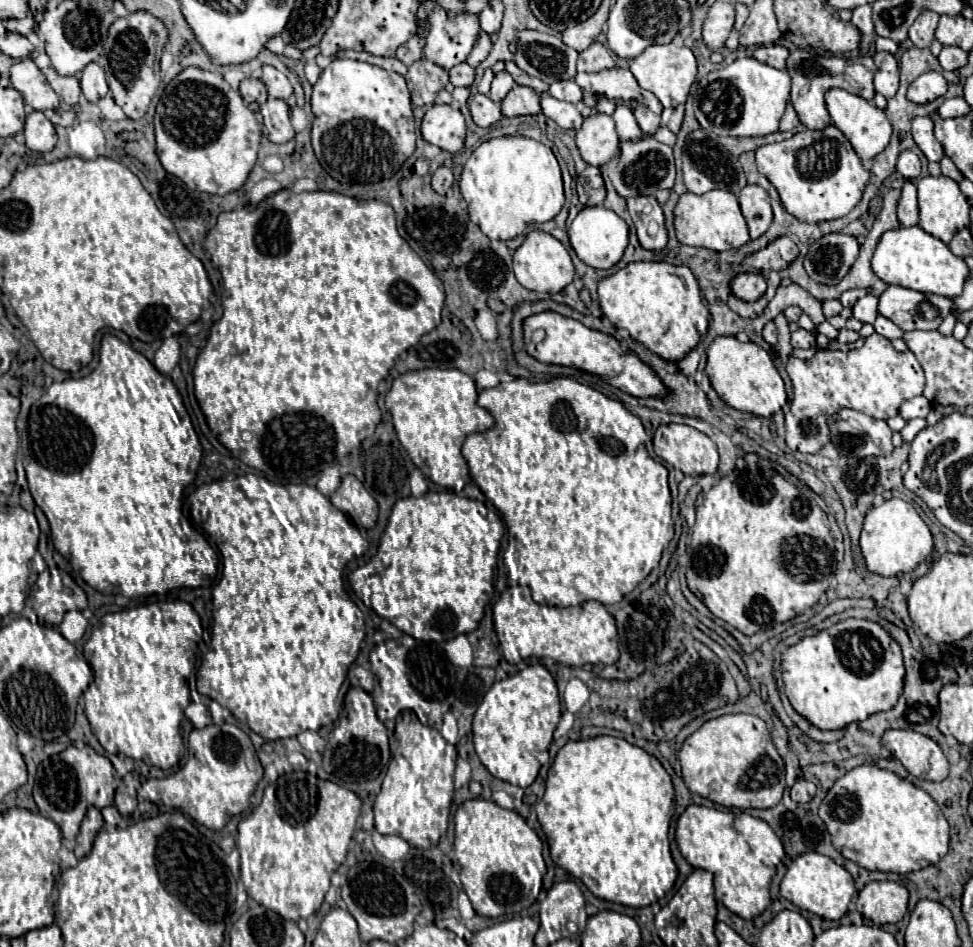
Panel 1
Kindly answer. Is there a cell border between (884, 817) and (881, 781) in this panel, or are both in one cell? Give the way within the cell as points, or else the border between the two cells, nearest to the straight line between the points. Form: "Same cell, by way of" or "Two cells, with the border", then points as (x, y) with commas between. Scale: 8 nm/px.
Same cell, by way of (883, 813)

